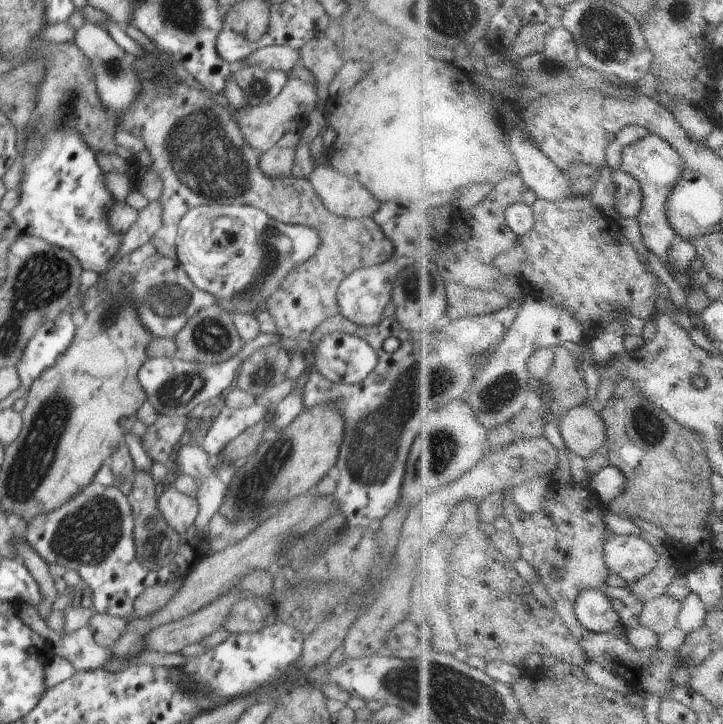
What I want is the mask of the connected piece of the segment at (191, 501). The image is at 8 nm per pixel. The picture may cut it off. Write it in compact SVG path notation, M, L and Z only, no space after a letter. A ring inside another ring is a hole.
M173 486L163 488L157 497L157 507L166 524L178 534L194 525L198 516L197 498L180 494Z

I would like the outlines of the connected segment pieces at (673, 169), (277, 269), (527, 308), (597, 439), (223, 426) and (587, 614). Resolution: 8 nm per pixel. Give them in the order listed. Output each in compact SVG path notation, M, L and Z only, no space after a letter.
M652 133L644 140L632 144L624 152L624 164L622 170L632 173L642 184L645 192L644 208L640 216L640 228L645 246L657 255L663 264L669 260L670 248L673 248L678 237L678 232L668 216L668 204L674 194L674 190L686 172L686 160L677 148L668 142L659 133Z
M229 202L191 208L178 223L175 238L176 258L196 288L212 294L216 298L216 304L231 315L250 316L255 316L257 310L265 310L265 302L280 288L284 278L296 266L310 260L318 252L320 244L322 238L318 236L318 232L314 228L306 228L306 224L282 223L253 205L233 205Z
M526 298L522 314L512 326L508 338L500 345L500 350L494 354L492 362L486 366L488 370L479 376L472 386L468 404L474 404L478 416L484 426L491 430L508 424L512 418L526 408L531 392L530 359L538 350L544 347L560 346L564 342L588 342L594 335L591 327L584 322L580 324L572 312L558 306L556 300L534 300Z
M590 402L570 408L561 419L560 432L566 445L584 459L605 452L608 425L603 413L596 412Z
M254 403L249 407L237 409L225 406L220 414L212 420L211 427L203 438L204 452L212 460L224 454L224 447L235 437L240 436L248 427L262 422L262 418L269 412L269 407Z
M608 584L584 591L577 602L579 619L597 633L608 633L621 625L620 614L612 606L614 598L608 598L605 587Z

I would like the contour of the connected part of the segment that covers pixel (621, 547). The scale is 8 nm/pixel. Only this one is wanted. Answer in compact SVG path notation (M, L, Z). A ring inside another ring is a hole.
M616 535L606 546L606 560L614 573L623 577L629 585L637 583L639 580L653 574L661 562L661 555L656 552L656 548L648 540L640 538L638 535Z

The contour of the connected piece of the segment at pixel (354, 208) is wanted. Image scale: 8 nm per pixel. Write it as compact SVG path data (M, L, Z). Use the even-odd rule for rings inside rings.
M332 166L315 167L309 181L322 204L339 217L372 217L381 204L358 181L340 174Z

